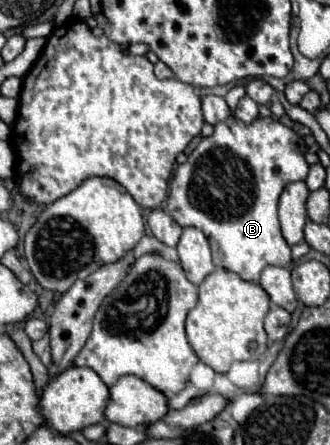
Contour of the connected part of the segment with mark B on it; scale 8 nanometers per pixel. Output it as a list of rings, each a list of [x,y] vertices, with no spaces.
[[[229,116],[225,122],[219,122],[215,126],[215,132],[211,136],[201,138],[201,142],[189,154],[187,162],[177,166],[169,186],[167,212],[177,224],[203,230],[211,244],[215,266],[231,270],[247,282],[259,282],[259,274],[265,266],[291,264],[291,248],[283,240],[277,220],[277,202],[287,184],[307,178],[309,164],[305,162],[303,150],[307,152],[305,140],[291,128],[283,126],[275,116],[257,118],[251,124]]]

